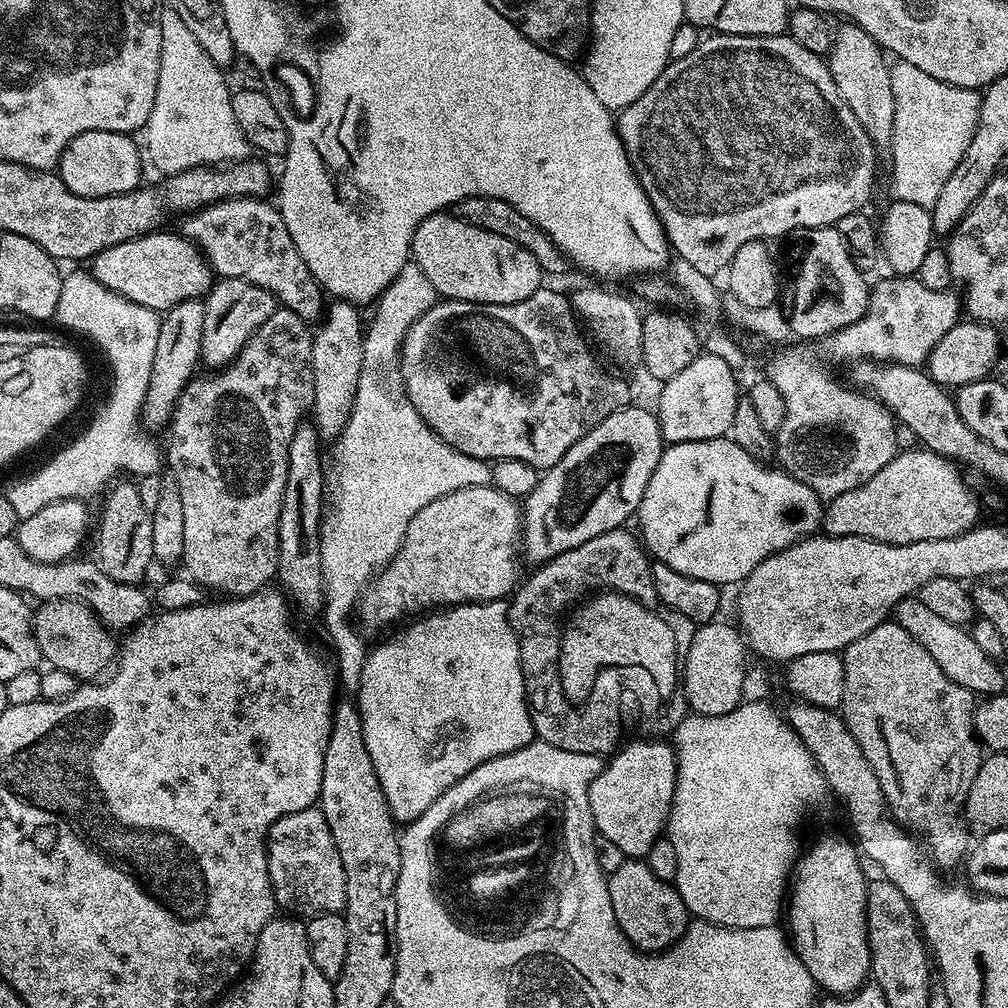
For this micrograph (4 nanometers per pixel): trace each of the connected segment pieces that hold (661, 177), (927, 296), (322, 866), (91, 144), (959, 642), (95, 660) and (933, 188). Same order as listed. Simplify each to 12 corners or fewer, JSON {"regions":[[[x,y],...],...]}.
{"regions":[[[794,38],[701,39],[616,131],[671,251],[865,207],[878,149]],[[893,275],[830,359],[920,366],[961,323],[955,291]],[[319,807],[270,826],[277,905],[343,913],[346,870]],[[127,132],[78,134],[60,155],[60,181],[79,196],[141,187]],[[919,595],[895,623],[974,694],[1005,691],[1003,670],[963,624],[946,622]],[[77,600],[35,609],[43,663],[80,682],[103,677],[117,641]],[[905,60],[892,196],[931,209],[978,126],[981,93]]]}

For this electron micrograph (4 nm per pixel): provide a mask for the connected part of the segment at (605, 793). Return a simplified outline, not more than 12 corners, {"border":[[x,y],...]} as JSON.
{"border":[[617,747],[590,782],[596,831],[626,858],[661,839],[675,747]]}

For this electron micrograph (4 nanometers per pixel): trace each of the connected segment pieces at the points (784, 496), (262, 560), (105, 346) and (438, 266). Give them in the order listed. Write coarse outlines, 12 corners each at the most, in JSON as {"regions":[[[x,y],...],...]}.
{"regions":[[[730,438],[668,444],[643,547],[739,585],[822,524],[820,496]],[[277,307],[178,398],[187,579],[276,580],[309,325]],[[64,276],[55,323],[112,367],[92,425],[6,489],[20,520],[89,498],[123,464],[161,471],[136,433],[161,313]],[[447,211],[414,230],[433,293],[513,304],[538,258]]]}

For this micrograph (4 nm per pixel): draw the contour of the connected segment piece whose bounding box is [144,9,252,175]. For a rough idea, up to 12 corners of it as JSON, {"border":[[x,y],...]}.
{"border":[[159,18],[144,127],[163,175],[249,159],[225,73]]}

